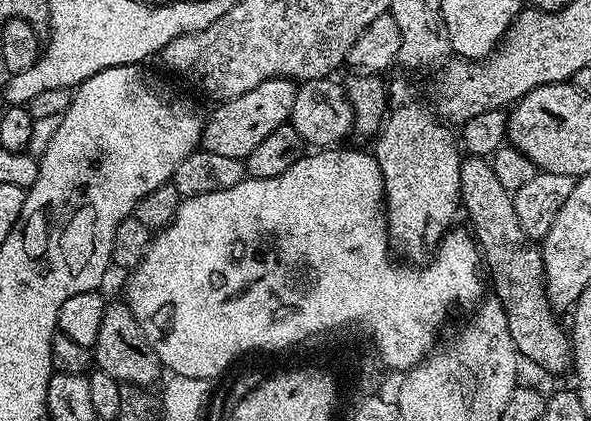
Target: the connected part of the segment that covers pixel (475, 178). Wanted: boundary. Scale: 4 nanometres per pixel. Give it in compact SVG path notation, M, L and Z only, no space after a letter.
M462 156L459 167L459 187L461 188L460 208L469 216L468 224L481 250L487 277L493 280L492 292L499 299L503 311L507 315L507 327L511 330L511 339L515 339L515 347L522 358L534 361L541 369L549 373L561 373L573 365L573 343L570 334L557 322L558 314L549 306L545 290L545 268L541 258L540 244L523 231L523 223L513 206L511 189L501 182L501 177L489 166L490 162L483 157Z

